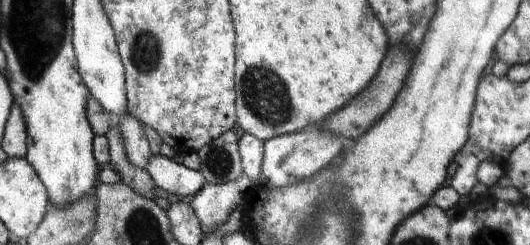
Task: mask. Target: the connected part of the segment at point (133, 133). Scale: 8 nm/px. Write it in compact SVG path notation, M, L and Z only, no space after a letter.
M126 112L124 118L118 120L118 130L124 138L126 147L126 158L130 164L134 164L136 168L146 170L150 156L153 156L148 138L142 130L142 122L134 116L130 116L130 112Z

